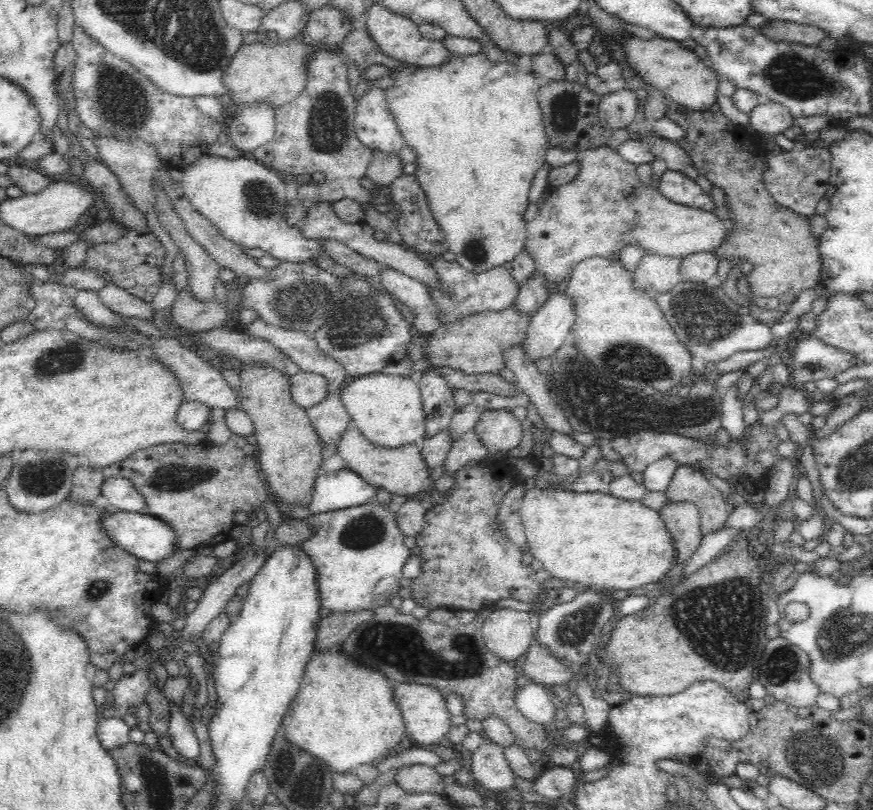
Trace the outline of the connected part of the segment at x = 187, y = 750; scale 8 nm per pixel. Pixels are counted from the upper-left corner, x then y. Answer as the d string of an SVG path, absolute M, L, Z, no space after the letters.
M171 706L168 713L167 736L170 737L173 749L186 760L197 760L200 744L190 723L179 708Z

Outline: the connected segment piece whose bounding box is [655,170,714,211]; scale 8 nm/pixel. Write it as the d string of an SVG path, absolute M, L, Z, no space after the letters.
M666 170L655 181L655 186L666 198L681 205L712 211L712 198L701 191L692 179L686 179L674 170Z

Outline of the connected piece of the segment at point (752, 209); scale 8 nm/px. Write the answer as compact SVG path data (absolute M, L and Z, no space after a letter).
M668 99L664 118L683 129L682 138L676 143L690 157L698 175L706 177L712 187L724 191L724 204L731 227L725 239L712 252L719 261L731 262L731 271L721 287L739 307L749 306L750 298L736 288L744 275L734 262L758 264L758 272L766 274L766 284L750 287L751 298L774 294L780 304L774 313L754 310L750 315L764 324L778 322L777 317L788 312L788 307L801 290L821 283L819 238L811 235L811 223L806 216L794 214L771 197L764 183L767 164L760 137L746 126L732 124L722 115L720 107L714 104L708 110L690 111Z

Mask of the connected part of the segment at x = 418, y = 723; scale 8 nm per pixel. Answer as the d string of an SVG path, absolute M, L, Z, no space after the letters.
M395 683L393 701L399 708L411 740L425 745L436 745L446 736L450 726L450 714L446 710L446 695L434 686L416 683Z

